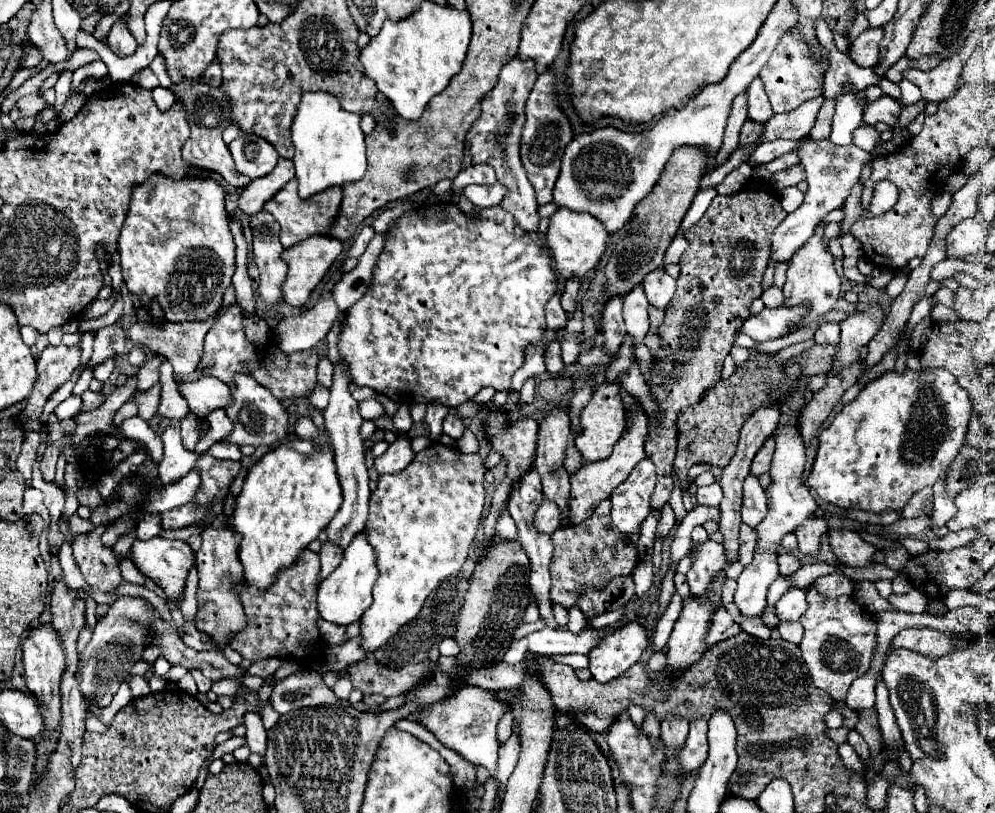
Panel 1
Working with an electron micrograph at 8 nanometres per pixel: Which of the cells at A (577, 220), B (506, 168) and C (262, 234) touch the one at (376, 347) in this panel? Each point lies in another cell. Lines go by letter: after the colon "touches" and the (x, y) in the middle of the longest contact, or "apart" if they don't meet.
A: touches (551, 256)
B: touches (516, 220)
C: apart

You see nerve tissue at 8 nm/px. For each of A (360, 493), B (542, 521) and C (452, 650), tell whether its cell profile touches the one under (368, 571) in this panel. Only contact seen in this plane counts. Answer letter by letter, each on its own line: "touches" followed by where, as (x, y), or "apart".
A: touches (351, 540)
B: apart
C: apart

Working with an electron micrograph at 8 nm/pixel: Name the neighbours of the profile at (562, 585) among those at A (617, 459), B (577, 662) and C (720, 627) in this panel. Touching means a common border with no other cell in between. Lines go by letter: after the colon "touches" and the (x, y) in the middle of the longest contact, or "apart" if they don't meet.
A: touches (586, 518)
B: apart
C: apart

